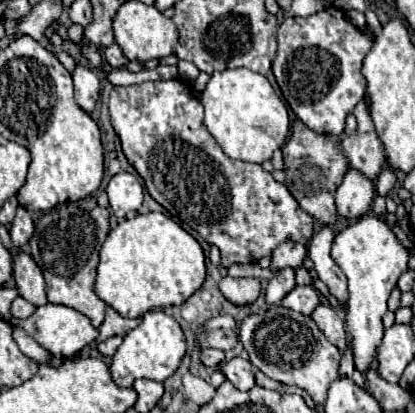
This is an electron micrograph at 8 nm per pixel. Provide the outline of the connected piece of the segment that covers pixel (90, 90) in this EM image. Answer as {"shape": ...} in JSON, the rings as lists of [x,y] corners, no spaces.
{"shape":[[[77,67],[73,73],[73,85],[75,85],[77,105],[85,113],[91,113],[99,99],[99,77],[87,67]]]}

